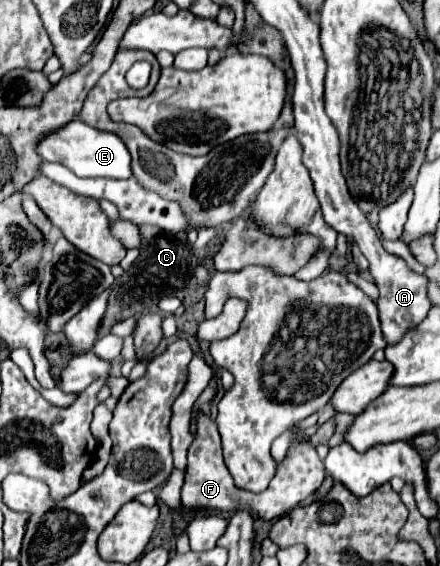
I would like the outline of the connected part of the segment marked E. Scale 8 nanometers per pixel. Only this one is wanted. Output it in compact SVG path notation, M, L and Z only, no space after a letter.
M74 120L74 122L66 124L64 128L60 128L58 132L48 134L38 144L38 152L44 160L64 164L80 178L116 178L116 180L120 180L120 178L132 176L132 168L130 168L132 156L130 156L126 144L122 144L122 138L112 132L96 130L88 124L84 124L82 120Z

